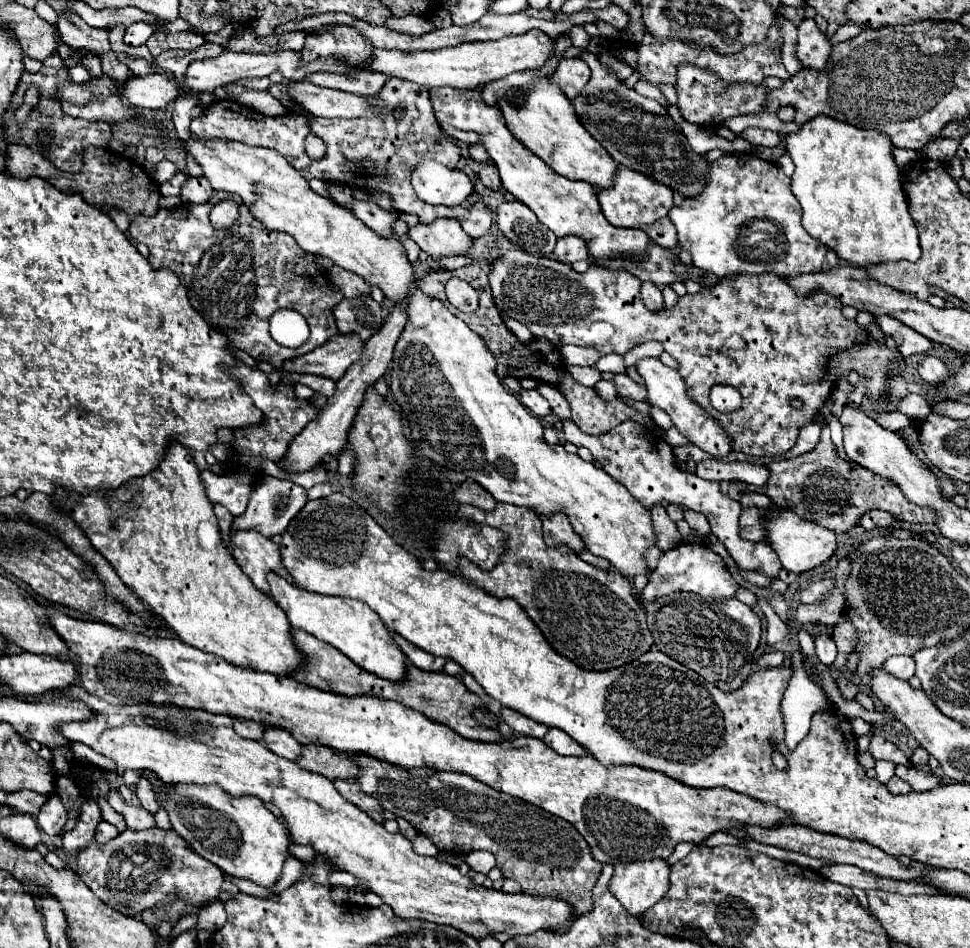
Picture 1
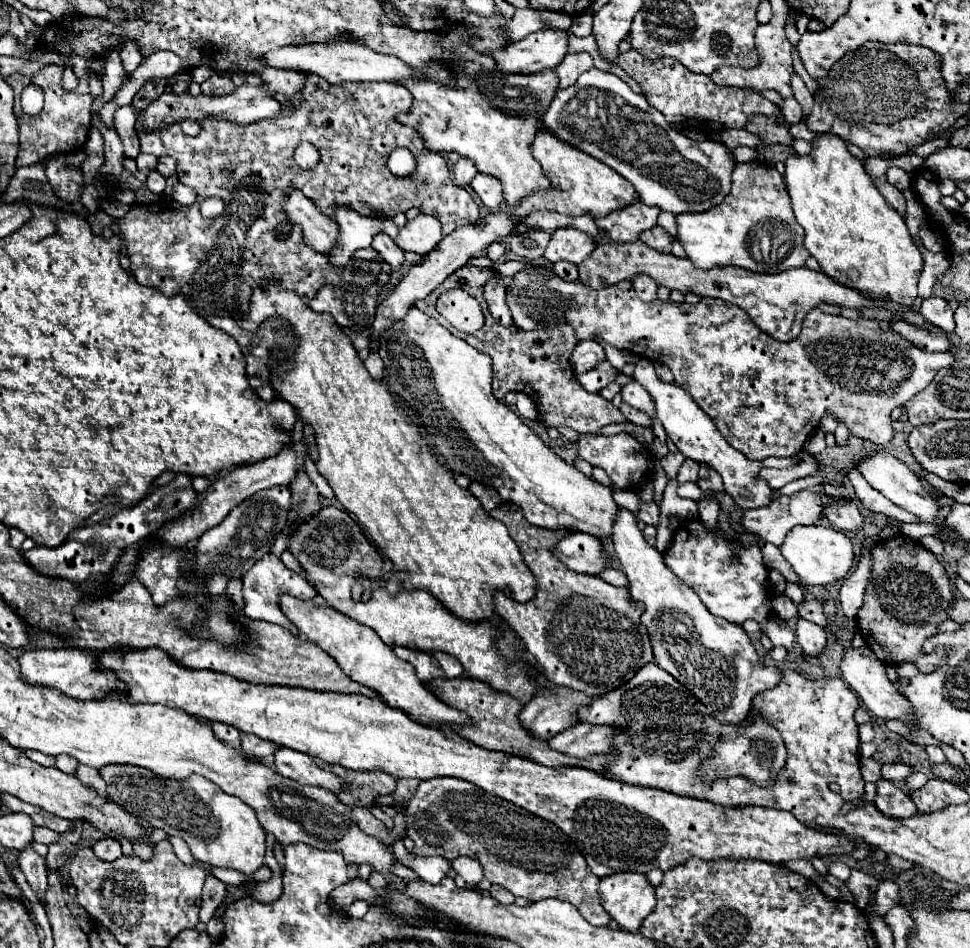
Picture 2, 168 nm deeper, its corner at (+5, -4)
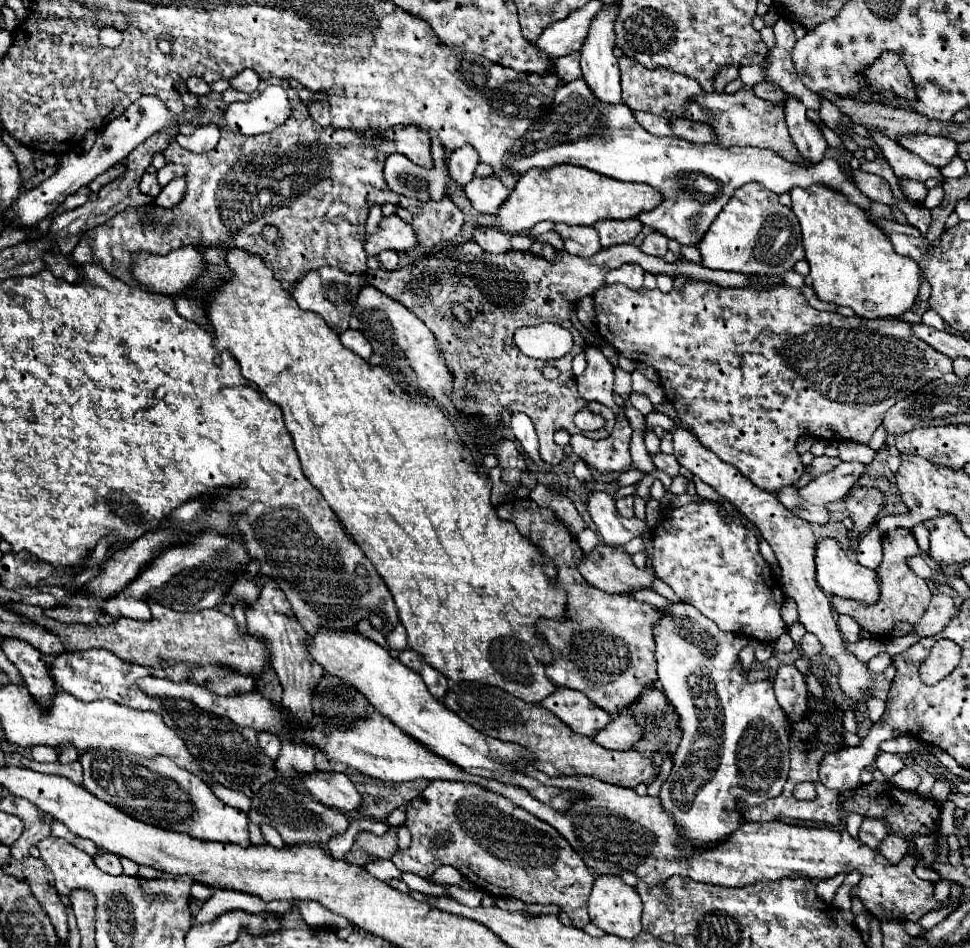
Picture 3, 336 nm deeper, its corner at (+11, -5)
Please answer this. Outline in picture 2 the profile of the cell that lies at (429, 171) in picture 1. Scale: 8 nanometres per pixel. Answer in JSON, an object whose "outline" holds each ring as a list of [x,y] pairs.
{"outline":[[[460,158],[456,164],[454,164],[454,182],[458,186],[466,186],[472,182],[472,178],[478,174],[474,162],[470,162],[468,158]]]}

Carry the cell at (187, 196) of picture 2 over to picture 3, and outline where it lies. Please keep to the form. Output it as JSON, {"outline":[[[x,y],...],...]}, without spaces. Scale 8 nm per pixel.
{"outline":[[[178,177],[178,179],[172,179],[166,187],[162,187],[162,191],[154,199],[154,203],[160,205],[160,207],[166,207],[166,209],[176,207],[182,201],[184,193],[186,193],[186,183],[184,183],[182,177]]]}

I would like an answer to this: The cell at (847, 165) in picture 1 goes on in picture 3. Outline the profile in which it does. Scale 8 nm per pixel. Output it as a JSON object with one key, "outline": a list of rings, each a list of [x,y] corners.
{"outline":[[[812,185],[808,189],[794,187],[790,191],[790,197],[792,197],[792,211],[800,221],[806,261],[810,263],[812,287],[818,299],[836,305],[848,305],[860,317],[866,319],[898,317],[912,307],[920,287],[920,267],[914,259],[896,253],[888,235],[882,231],[882,227],[878,227],[874,221],[868,219],[862,207],[856,207],[856,203],[852,203],[846,195],[826,185]]]}

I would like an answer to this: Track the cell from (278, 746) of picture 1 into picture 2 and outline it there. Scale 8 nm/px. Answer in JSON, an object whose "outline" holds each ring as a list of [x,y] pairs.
{"outline":[[[278,748],[274,752],[274,766],[278,774],[292,778],[300,784],[318,786],[334,794],[340,794],[342,790],[346,790],[346,782],[342,782],[342,778],[318,768],[314,760],[302,752],[296,752],[290,748]]]}

